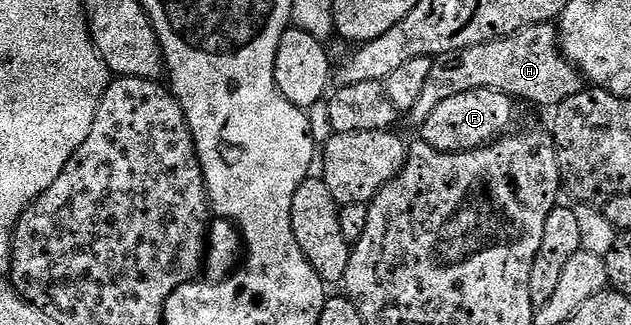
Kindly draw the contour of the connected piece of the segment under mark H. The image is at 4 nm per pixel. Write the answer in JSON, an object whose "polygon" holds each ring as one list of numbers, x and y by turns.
{"polygon":[[550,22,525,26,516,33,490,42,456,50,452,54,440,54,429,67,426,82,419,99,408,111,408,118,415,124,426,122,429,113,446,104,457,93,472,92,473,89,495,90,509,94,515,100,523,98,538,106,557,108,584,88,584,79,562,55,558,45,557,29]]}

